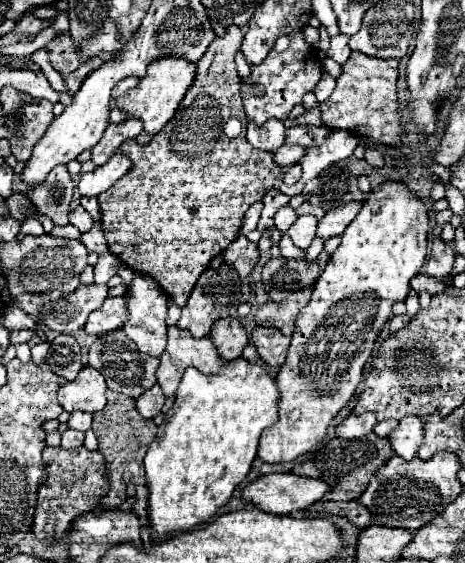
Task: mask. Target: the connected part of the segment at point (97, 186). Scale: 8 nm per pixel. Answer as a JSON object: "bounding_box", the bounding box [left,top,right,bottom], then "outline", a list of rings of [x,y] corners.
{"bounding_box":[78,149,130,197],"outline":[[[118,149],[118,153],[114,153],[114,157],[106,165],[96,167],[94,171],[82,175],[78,183],[78,191],[84,197],[96,197],[108,187],[112,187],[128,169],[130,169],[130,159],[122,155]]]}

